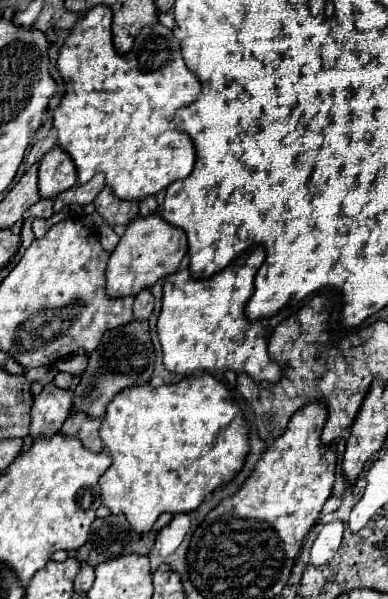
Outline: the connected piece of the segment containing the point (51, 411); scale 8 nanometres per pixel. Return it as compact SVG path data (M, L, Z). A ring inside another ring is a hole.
M47 384L43 388L43 392L33 400L31 408L31 440L51 438L61 430L65 418L69 416L71 398L73 392L61 390L55 384Z

